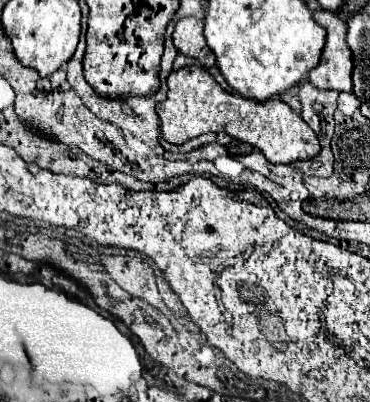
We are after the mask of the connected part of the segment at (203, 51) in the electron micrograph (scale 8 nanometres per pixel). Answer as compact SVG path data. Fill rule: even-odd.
M185 17L175 25L173 45L177 47L179 53L197 59L203 67L213 67L215 55L207 47L201 33L203 33L203 21L195 17Z

